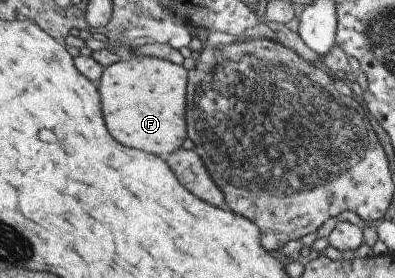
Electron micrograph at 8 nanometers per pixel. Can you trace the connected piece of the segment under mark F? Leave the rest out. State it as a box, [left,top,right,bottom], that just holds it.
[95,55,189,159]

